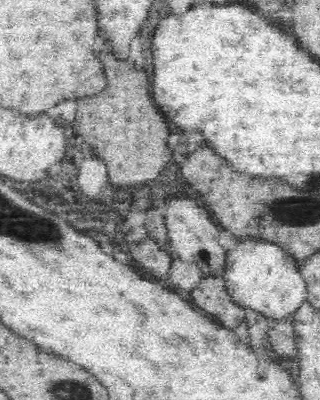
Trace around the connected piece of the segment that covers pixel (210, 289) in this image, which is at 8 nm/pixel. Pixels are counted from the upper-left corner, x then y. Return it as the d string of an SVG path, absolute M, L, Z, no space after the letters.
M206 275L191 291L193 302L217 319L224 327L236 330L245 319L245 308L240 307L227 292L222 276Z

